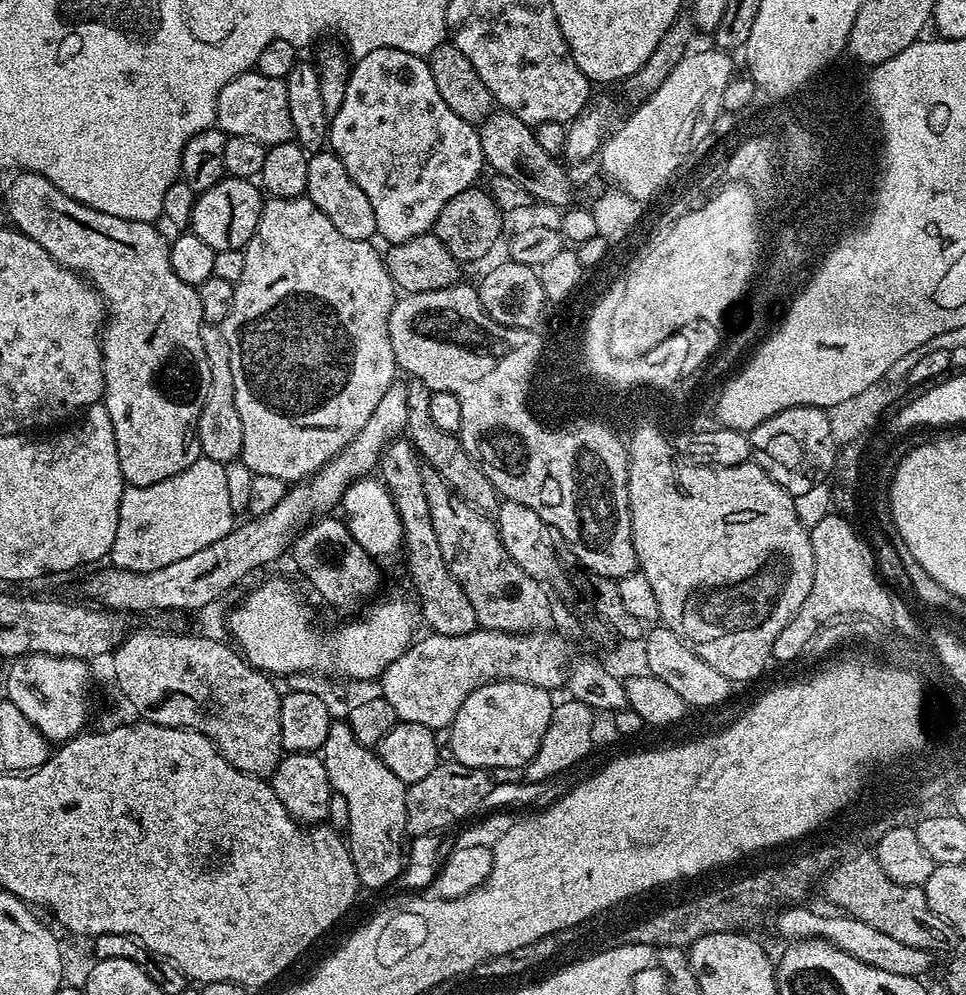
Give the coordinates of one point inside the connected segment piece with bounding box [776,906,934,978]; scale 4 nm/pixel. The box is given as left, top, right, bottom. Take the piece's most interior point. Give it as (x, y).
(848, 933)

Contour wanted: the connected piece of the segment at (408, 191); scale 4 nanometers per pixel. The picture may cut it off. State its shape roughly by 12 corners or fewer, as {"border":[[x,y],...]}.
{"border":[[427,59],[351,65],[328,144],[389,245],[486,168]]}

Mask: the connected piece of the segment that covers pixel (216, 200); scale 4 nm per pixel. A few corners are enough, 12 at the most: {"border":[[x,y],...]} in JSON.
{"border":[[228,176],[197,195],[190,231],[216,253],[242,250],[265,193]]}

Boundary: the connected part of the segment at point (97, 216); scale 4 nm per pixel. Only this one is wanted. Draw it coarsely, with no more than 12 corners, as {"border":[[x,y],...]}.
{"border":[[17,171],[11,227],[104,301],[125,485],[200,459],[202,302],[155,223]]}

